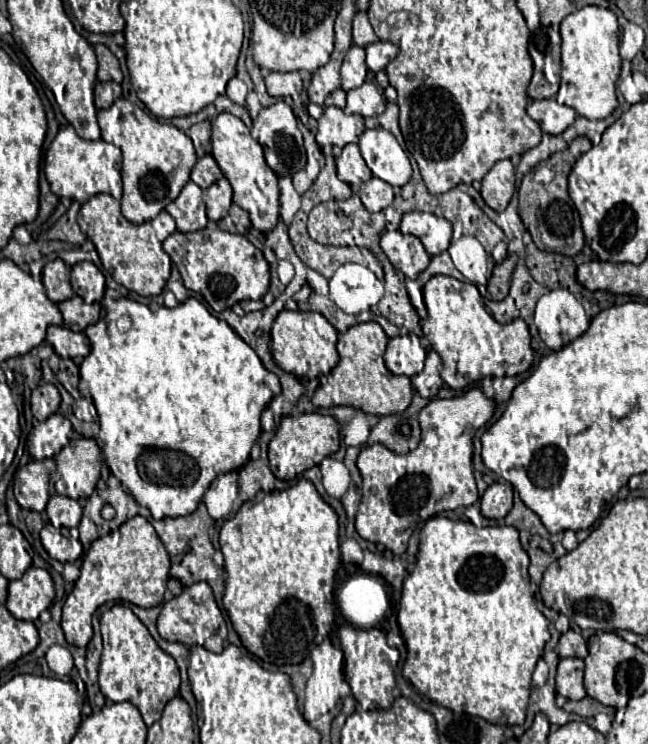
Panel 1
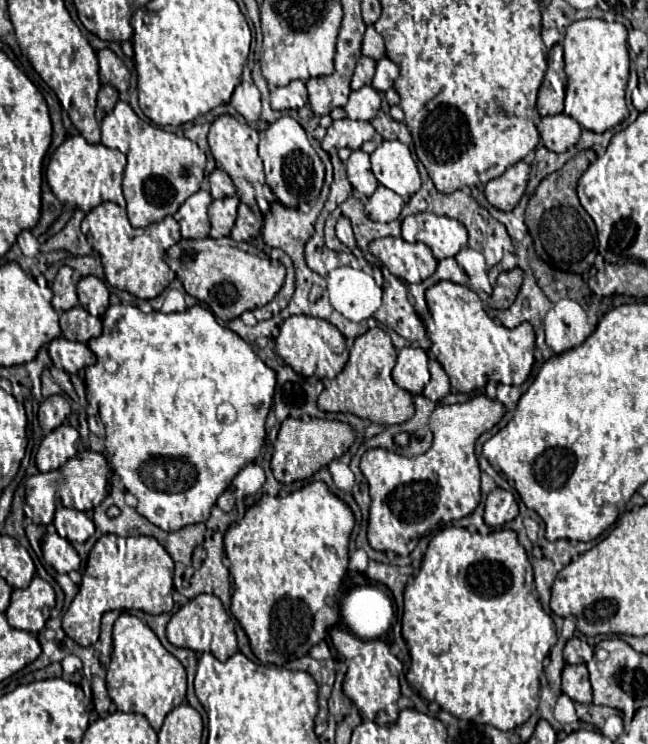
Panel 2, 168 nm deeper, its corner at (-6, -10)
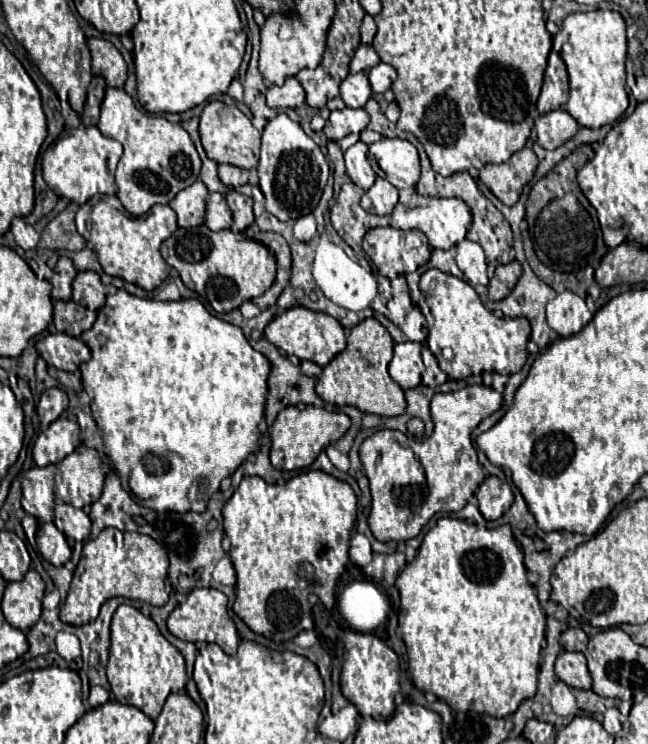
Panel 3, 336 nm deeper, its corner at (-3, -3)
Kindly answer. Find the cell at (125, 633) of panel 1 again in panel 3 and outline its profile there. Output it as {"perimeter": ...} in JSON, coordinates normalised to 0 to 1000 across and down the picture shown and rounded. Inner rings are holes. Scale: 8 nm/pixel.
{"perimeter":[[[184,813],[170,840],[168,894],[165,913],[177,940],[215,950],[233,966],[242,966],[261,931],[285,926],[285,886],[242,845],[233,829],[224,829],[205,813]]]}

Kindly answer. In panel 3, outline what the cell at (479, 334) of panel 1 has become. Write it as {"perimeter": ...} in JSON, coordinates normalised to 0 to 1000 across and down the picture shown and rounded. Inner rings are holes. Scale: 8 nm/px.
{"perimeter":[[[659,362],[650,370],[647,388],[668,421],[671,434],[662,442],[659,464],[674,480],[681,496],[699,509],[721,509],[745,499],[792,504],[804,499],[813,485],[813,458],[819,440],[813,429],[770,429],[739,402],[736,391],[715,375],[684,367],[677,362]],[[684,469],[699,472],[699,483],[684,483]]]}

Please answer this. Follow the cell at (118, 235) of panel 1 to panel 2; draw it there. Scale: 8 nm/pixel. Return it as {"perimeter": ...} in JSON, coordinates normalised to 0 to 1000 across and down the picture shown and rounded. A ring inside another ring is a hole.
{"perimeter":[[[157,272],[145,282],[139,282],[127,298],[130,315],[136,317],[139,331],[154,341],[157,358],[164,366],[164,376],[194,390],[213,401],[235,403],[253,392],[253,387],[269,376],[269,366],[253,352],[253,341],[262,331],[269,331],[278,317],[275,298],[259,290],[250,298],[241,298],[228,306],[204,306],[194,290],[194,282],[176,272]]]}

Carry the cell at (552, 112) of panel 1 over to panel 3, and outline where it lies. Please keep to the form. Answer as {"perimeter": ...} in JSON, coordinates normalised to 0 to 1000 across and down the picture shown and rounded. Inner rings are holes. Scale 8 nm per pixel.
{"perimeter":[[[860,147],[850,152],[841,152],[829,163],[829,192],[838,200],[860,200],[872,190],[878,190],[894,173],[894,165],[872,149]]]}

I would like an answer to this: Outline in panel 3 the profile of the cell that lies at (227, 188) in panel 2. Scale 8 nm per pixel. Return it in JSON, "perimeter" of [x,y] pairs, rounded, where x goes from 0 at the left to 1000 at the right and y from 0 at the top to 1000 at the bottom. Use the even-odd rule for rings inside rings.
{"perimeter":[[[338,222],[338,238],[347,249],[356,249],[356,251],[369,251],[384,243],[384,233],[363,222],[347,222],[347,224]]]}

